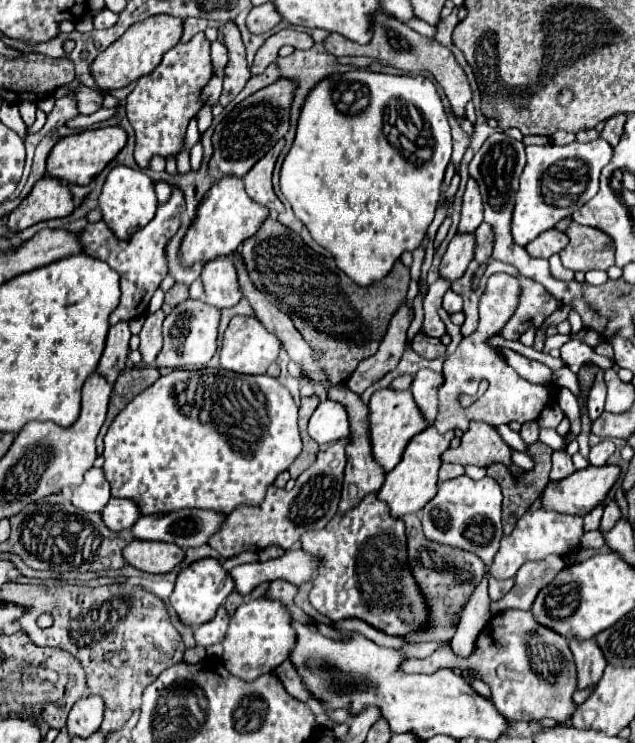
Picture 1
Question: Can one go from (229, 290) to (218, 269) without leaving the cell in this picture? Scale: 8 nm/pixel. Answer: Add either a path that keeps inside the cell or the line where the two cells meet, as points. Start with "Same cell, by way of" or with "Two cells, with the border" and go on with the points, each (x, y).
Same cell, by way of (223, 280)

